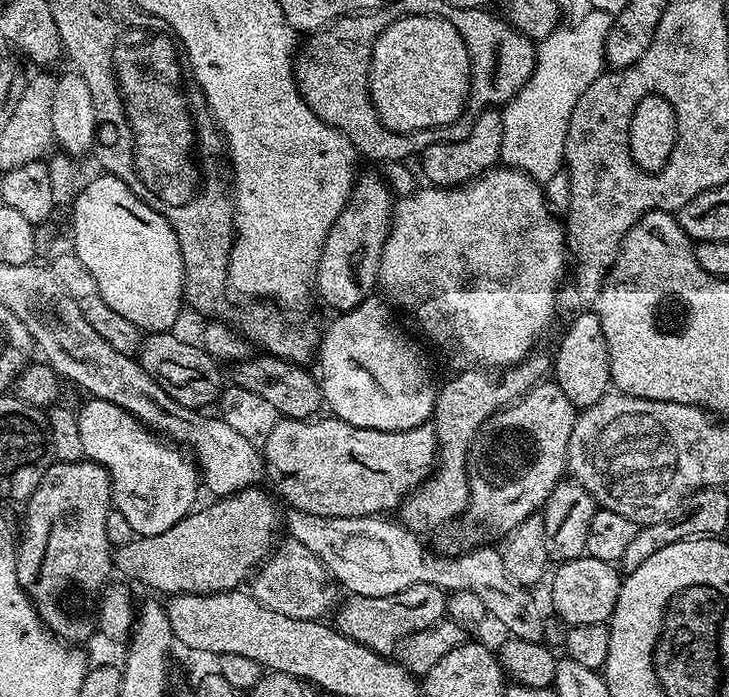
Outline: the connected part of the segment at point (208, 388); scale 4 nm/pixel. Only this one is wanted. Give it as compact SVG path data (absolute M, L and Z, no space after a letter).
M175 331L145 335L136 358L150 378L154 379L158 386L162 386L162 390L174 402L197 410L211 409L219 400L220 393L226 384L225 377L224 380L220 377L221 365L216 357L204 351L199 343L187 344L186 341L179 340L176 335Z

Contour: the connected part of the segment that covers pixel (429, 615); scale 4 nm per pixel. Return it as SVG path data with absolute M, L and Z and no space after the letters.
M428 584L410 586L393 596L349 595L347 599L345 604L343 601L335 609L335 629L346 638L362 643L370 650L381 654L395 653L415 632L433 628L445 619L448 610L446 592L438 586Z

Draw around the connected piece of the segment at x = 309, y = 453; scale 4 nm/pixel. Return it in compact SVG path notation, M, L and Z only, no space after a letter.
M280 418L262 445L267 483L276 487L275 495L285 500L289 509L324 516L375 516L399 509L408 493L433 475L438 464L436 429L431 423L405 432L370 430L350 426L335 418L320 420Z

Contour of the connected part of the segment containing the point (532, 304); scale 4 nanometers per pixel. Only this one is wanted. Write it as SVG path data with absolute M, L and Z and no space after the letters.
M497 166L491 168L489 172L482 173L470 183L460 184L456 188L417 187L414 194L399 197L395 201L392 210L392 225L388 227L386 246L382 250L379 291L397 309L400 307L402 311L416 316L417 326L428 335L429 342L453 364L453 369L463 370L493 364L497 370L503 370L511 368L514 364L521 364L527 356L533 355L535 348L532 347L543 338L544 331L551 326L552 319L555 318L556 312L558 313L558 289L565 279L566 265L570 257L566 247L565 229L561 221L559 224L555 219L559 220L548 207L548 201L544 199L543 187L517 168Z

